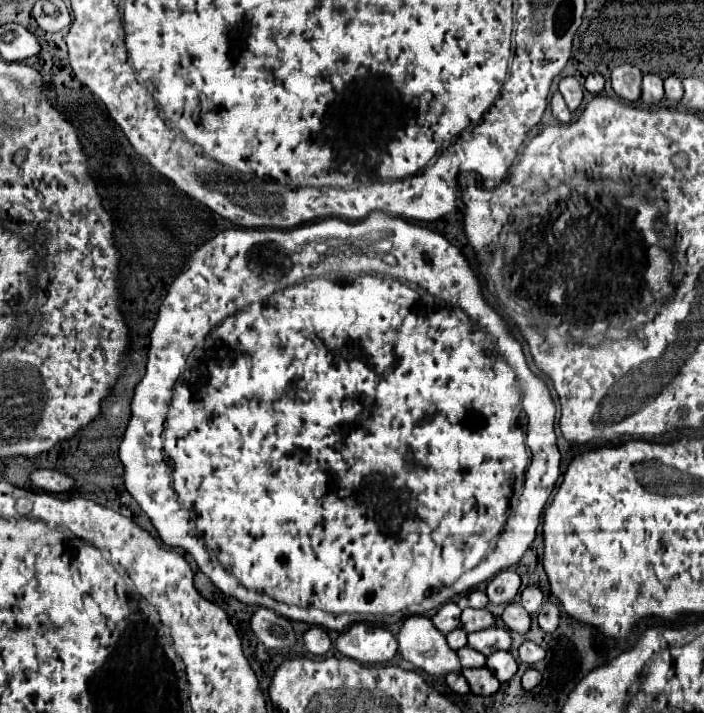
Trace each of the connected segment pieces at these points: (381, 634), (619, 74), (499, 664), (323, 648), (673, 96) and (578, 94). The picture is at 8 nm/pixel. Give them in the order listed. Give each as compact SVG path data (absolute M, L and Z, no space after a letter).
M355 623L345 633L339 635L333 647L345 657L351 657L359 663L377 665L377 663L387 663L395 657L397 639L385 627Z
M633 65L615 67L611 73L611 87L621 99L637 101L641 97L641 71Z
M497 651L495 655L489 655L487 657L487 667L495 673L495 677L501 683L509 681L517 671L517 663L515 663L515 659L511 657L509 651Z
M311 627L303 633L303 643L313 655L325 655L331 649L331 639L321 627Z
M667 77L665 79L665 97L671 101L679 101L683 97L683 87L677 77Z
M563 77L559 81L559 91L571 111L575 111L583 99L583 89L575 77Z

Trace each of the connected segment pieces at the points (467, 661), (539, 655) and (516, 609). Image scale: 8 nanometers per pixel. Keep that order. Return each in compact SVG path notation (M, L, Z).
M467 645L457 651L457 657L461 661L461 667L483 667L485 665L485 655L481 655L479 651L475 651Z
M523 641L521 647L519 647L519 657L521 657L523 663L535 665L537 661L541 661L545 657L545 651L537 643L533 643L533 641Z
M509 603L503 611L503 621L511 631L517 633L527 633L531 627L531 615L519 605L519 603Z

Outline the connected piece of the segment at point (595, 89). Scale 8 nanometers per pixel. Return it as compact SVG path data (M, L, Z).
M591 73L591 75L587 77L587 81L585 81L585 89L587 89L589 93L593 93L593 95L601 93L601 91L603 91L603 85L605 85L605 79L603 79L603 75L599 75L599 73Z

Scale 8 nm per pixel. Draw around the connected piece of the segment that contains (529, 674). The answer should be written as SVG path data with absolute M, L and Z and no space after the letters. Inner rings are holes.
M529 667L529 669L525 671L525 675L523 675L523 687L529 691L529 689L537 687L537 685L539 685L539 681L541 681L539 671L537 671L537 669L533 669L533 667Z

